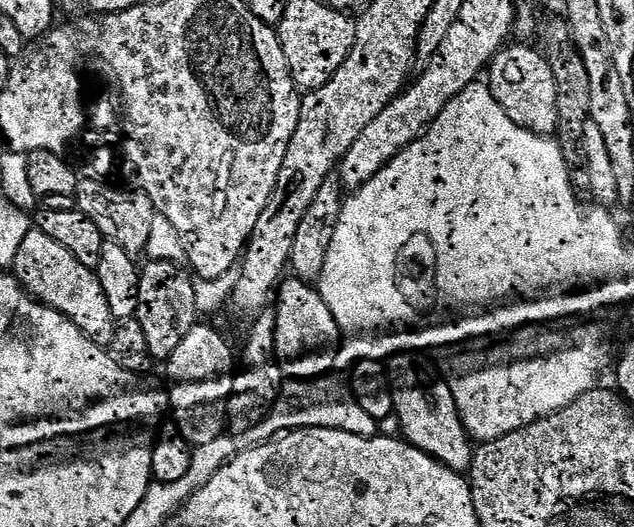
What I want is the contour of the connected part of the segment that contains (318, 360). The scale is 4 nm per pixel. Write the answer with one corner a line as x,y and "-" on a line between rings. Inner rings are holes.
282,280
275,293
275,308
275,347
282,374
289,379
324,378
330,372
328,369
337,365
341,329
337,326
335,315
331,315
331,307
327,307
322,299
320,288
308,281

